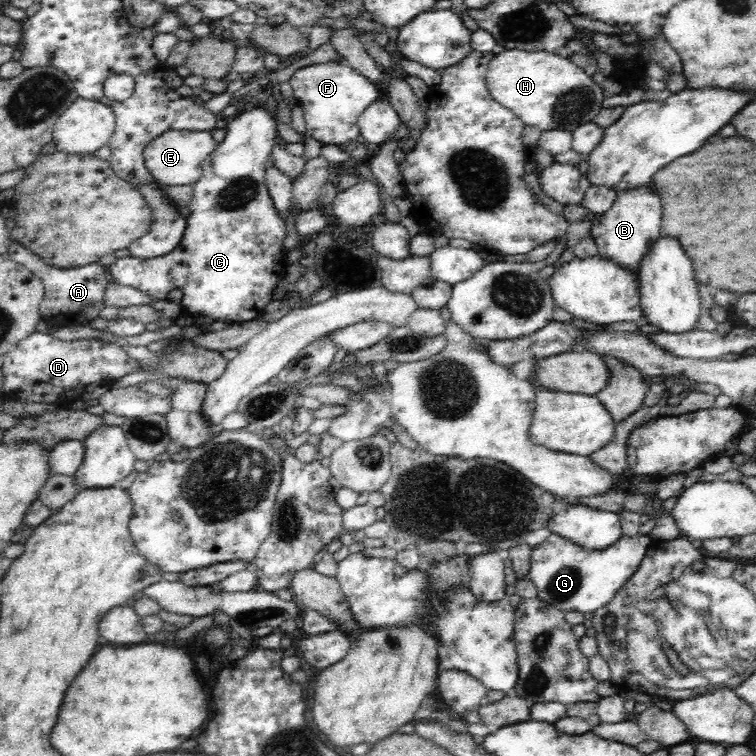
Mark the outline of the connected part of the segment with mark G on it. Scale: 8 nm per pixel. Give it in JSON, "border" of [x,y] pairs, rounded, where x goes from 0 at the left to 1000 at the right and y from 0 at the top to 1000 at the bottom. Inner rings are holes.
{"border":[[[729,705],[725,714],[705,724],[702,730],[702,749],[700,762],[710,778],[710,790],[721,798],[729,799],[745,808],[763,807],[765,810],[786,810],[798,802],[802,802],[815,784],[825,775],[847,750],[849,739],[864,718],[858,708],[844,706],[840,709],[823,708],[817,717],[808,724],[799,725],[798,729],[780,728],[759,720],[751,710],[741,706]]]}

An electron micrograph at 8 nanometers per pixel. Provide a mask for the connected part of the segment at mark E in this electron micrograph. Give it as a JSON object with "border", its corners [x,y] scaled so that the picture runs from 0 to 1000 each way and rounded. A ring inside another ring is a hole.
{"border":[[[225,171],[208,180],[190,197],[192,218],[209,245],[243,246],[255,245],[269,228],[269,214],[279,201],[284,200],[286,187],[280,173],[258,171]]]}

